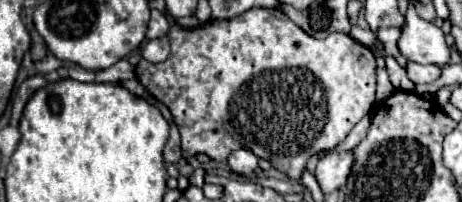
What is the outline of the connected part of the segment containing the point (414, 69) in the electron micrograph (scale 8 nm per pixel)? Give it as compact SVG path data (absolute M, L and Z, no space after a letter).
M408 62L408 78L414 84L430 84L440 76L440 68L438 66L422 66L416 62Z

